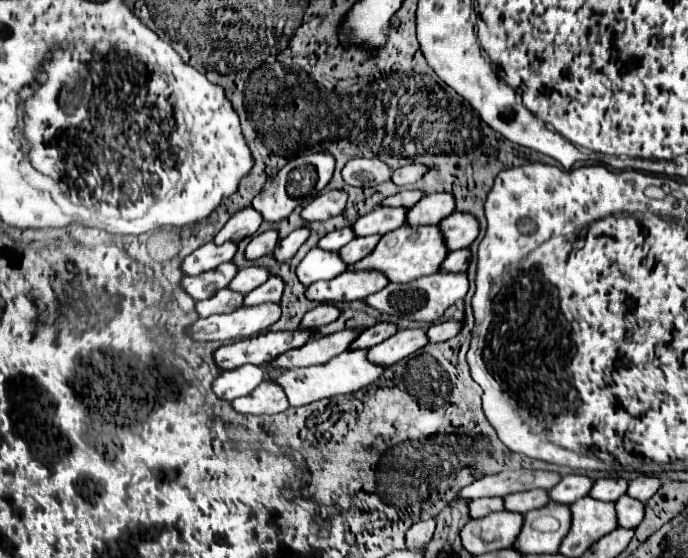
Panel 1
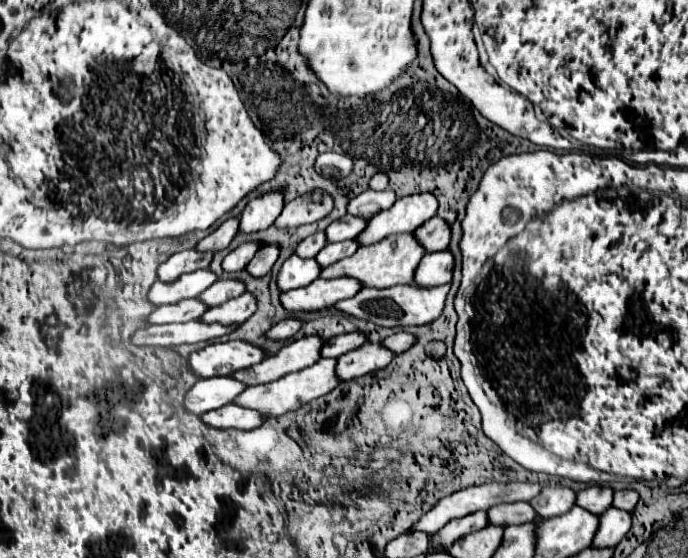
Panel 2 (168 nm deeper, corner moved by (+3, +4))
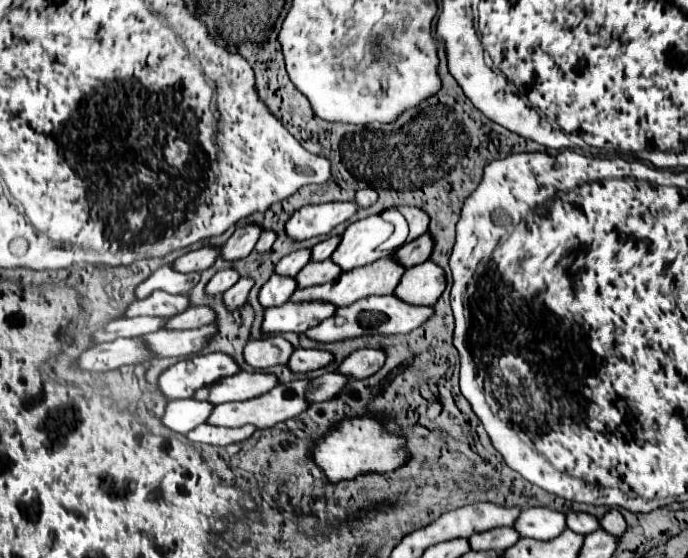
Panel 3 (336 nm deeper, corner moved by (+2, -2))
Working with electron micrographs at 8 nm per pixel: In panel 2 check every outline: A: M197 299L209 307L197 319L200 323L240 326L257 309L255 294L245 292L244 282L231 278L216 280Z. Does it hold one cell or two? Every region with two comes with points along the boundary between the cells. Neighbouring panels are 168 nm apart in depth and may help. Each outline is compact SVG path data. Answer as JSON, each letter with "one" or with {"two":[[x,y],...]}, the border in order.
{"A":{"two":[[244,292],[226,300],[209,308]]}}

